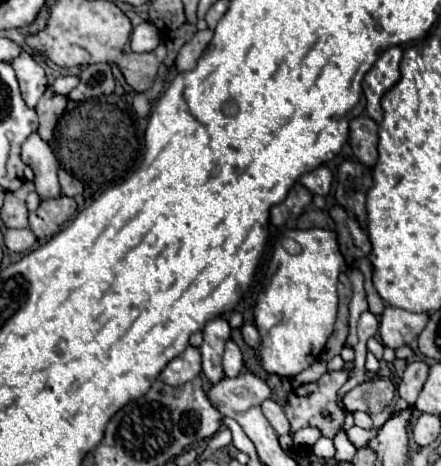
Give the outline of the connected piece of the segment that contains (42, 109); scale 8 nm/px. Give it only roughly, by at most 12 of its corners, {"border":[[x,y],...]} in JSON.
{"border":[[46,89],[36,105],[38,133],[52,139],[68,97]]}

